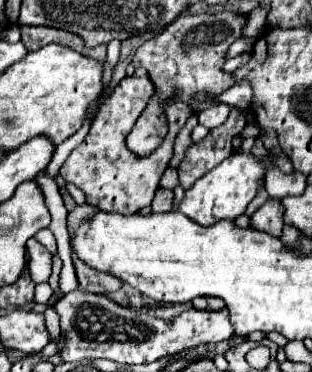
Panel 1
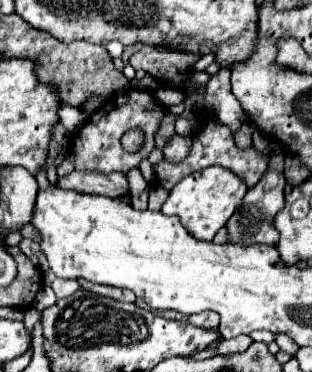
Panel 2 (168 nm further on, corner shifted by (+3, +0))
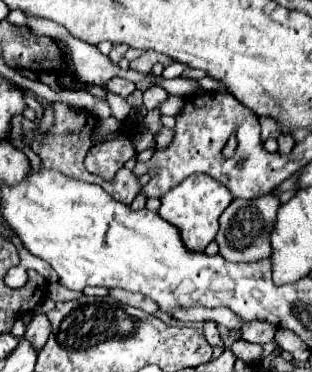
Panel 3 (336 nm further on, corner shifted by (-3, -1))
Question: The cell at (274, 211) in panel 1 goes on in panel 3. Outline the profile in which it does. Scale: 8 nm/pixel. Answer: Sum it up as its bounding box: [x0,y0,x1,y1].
[215,190,279,262]

